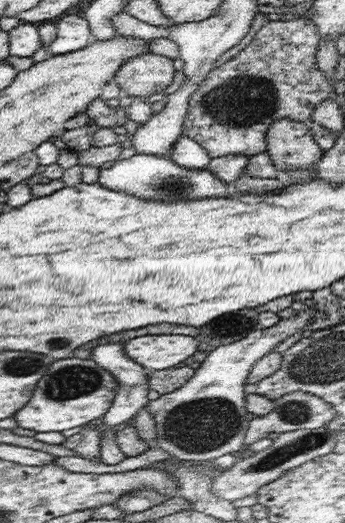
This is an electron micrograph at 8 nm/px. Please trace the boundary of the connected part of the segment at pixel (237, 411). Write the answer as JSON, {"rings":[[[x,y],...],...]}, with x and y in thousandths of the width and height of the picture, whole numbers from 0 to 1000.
{"rings":[[[904,585],[861,597],[855,610],[814,610],[797,625],[742,631],[681,656],[623,663],[530,740],[438,765],[426,776],[449,803],[458,851],[493,866],[493,878],[612,889],[643,870],[699,862],[733,801],[713,776],[707,744],[725,709],[823,648],[884,631],[913,600],[925,600],[925,589]]]}

